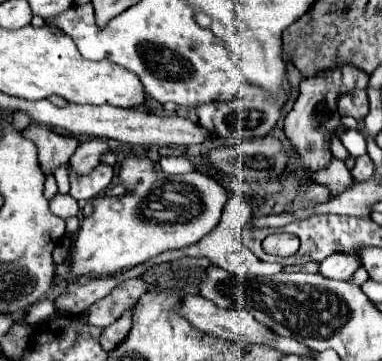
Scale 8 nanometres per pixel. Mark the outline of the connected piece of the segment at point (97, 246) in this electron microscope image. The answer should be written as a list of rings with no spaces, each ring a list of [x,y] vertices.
[[[130,155],[120,165],[120,183],[126,187],[126,193],[120,197],[106,197],[98,195],[94,197],[92,215],[84,217],[80,223],[80,231],[74,239],[68,263],[70,263],[70,275],[74,279],[80,277],[94,277],[104,279],[112,277],[120,271],[128,271],[164,251],[170,249],[182,249],[188,245],[198,243],[204,235],[208,235],[218,223],[222,209],[228,201],[226,189],[218,185],[214,179],[202,175],[202,173],[186,173],[176,177],[164,177],[162,171],[154,169],[154,163],[144,155]]]

